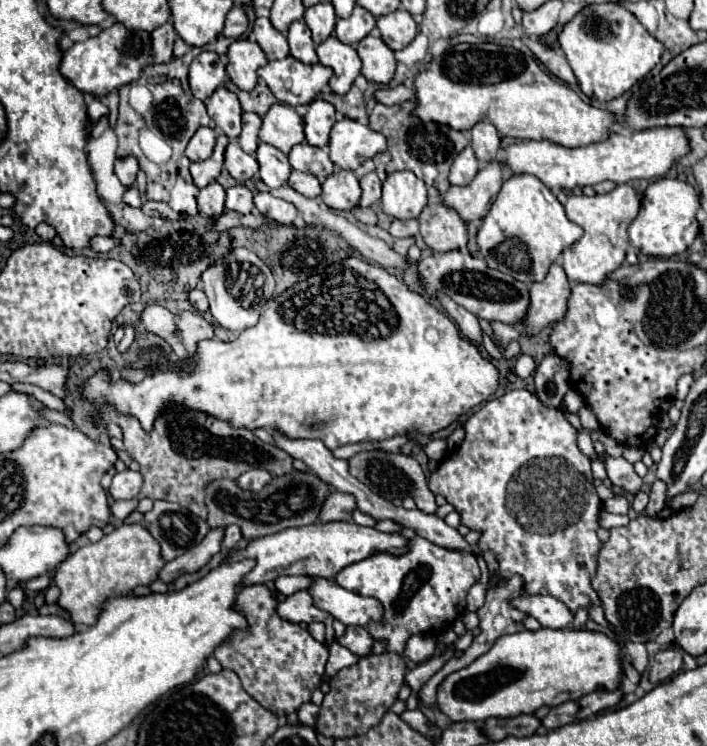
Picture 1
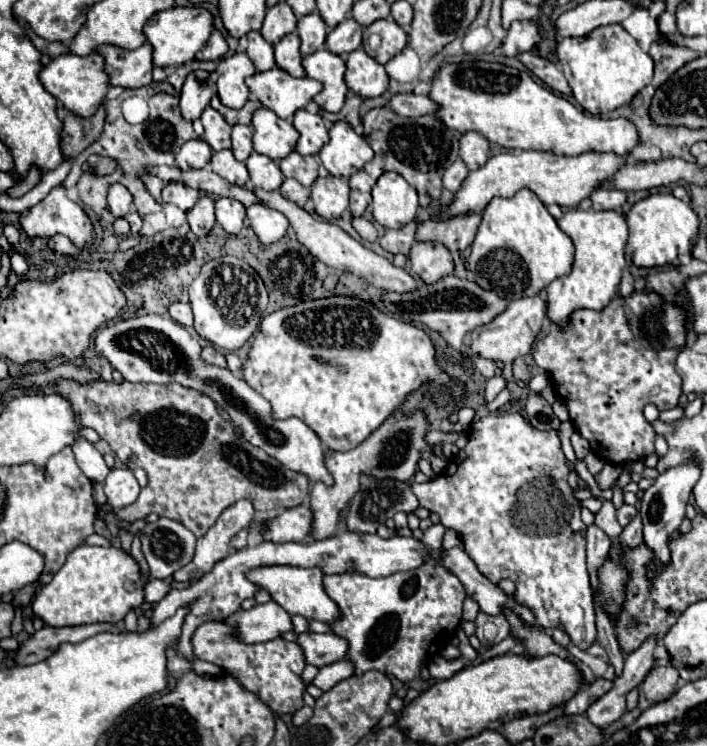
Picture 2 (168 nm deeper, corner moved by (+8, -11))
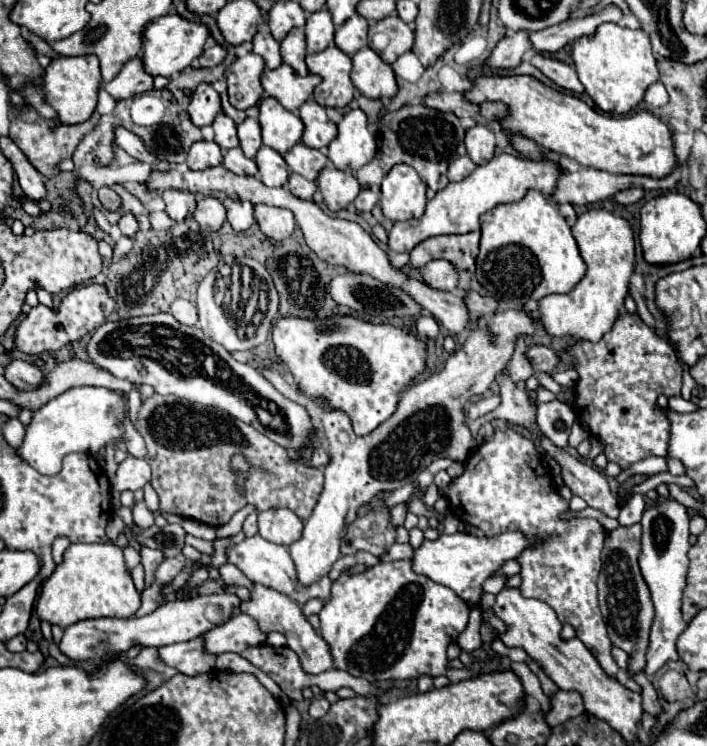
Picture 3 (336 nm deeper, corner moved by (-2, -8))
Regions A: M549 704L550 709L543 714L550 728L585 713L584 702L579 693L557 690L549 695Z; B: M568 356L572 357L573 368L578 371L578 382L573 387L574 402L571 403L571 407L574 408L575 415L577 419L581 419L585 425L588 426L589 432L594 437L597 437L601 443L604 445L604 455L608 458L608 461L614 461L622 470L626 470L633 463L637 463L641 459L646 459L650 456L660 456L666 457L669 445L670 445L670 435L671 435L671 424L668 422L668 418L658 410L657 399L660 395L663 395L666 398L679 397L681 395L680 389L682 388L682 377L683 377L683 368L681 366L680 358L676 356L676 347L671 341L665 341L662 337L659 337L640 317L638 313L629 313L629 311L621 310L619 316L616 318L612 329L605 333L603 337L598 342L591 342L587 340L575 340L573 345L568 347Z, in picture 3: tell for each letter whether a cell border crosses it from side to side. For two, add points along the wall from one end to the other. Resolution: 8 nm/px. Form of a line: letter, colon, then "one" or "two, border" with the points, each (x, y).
A: one
B: one

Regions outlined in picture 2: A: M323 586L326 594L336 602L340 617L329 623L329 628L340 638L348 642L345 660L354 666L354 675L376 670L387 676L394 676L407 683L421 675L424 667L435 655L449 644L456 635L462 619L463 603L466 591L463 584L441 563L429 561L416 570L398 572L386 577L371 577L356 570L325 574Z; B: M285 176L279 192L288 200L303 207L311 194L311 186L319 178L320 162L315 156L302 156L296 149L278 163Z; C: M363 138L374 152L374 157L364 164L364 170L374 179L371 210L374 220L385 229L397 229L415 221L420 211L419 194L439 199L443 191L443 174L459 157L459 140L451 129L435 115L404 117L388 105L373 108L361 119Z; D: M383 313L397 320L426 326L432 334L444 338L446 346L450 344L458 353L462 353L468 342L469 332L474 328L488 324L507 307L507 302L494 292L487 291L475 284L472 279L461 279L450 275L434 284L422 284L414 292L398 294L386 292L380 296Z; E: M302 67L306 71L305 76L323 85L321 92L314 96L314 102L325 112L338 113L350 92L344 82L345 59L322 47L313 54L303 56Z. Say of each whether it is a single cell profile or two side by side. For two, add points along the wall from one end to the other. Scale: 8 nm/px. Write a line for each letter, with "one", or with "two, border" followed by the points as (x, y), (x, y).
A: one
B: two, border (285, 179), (296, 179), (309, 189)
C: two, border (375, 184), (385, 171), (397, 171), (418, 194)
D: one
E: one

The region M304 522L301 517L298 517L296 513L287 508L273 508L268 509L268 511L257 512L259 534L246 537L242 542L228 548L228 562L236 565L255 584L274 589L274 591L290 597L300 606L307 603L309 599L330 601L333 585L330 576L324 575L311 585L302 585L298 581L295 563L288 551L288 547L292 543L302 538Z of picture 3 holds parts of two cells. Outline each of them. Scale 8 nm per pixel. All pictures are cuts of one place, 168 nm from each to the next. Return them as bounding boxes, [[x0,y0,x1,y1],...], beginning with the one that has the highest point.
[[257,508,304,548],[228,534,333,606]]

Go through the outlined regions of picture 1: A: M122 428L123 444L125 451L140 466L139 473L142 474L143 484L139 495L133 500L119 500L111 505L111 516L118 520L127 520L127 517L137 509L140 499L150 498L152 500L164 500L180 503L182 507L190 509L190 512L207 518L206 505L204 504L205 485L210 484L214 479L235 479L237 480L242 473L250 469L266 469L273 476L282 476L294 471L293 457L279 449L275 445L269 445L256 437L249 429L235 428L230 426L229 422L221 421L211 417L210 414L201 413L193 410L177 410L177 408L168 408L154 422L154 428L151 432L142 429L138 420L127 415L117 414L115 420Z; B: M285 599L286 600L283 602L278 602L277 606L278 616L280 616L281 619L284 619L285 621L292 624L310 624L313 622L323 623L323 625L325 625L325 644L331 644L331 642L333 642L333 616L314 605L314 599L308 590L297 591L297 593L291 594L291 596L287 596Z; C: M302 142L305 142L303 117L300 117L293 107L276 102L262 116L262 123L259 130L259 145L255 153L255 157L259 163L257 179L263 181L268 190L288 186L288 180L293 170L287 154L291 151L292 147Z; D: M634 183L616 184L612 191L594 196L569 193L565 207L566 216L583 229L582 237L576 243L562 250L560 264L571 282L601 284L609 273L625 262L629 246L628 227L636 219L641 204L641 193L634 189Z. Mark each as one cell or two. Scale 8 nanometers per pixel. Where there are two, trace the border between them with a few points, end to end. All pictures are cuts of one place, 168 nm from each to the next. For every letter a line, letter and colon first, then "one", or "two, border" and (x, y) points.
A: one
B: one
C: two, border (259, 142), (267, 142), (286, 154)
D: one

